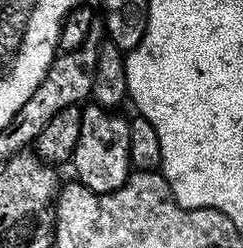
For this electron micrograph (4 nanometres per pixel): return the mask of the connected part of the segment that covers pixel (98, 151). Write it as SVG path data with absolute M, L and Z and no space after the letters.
M89 103L80 113L78 142L74 146L71 167L76 167L75 179L85 184L91 192L113 192L128 181L131 164L131 126L116 110Z

